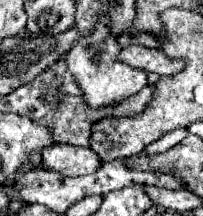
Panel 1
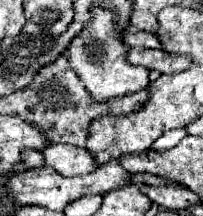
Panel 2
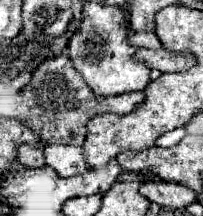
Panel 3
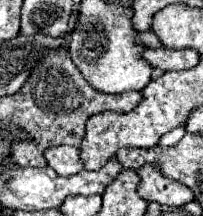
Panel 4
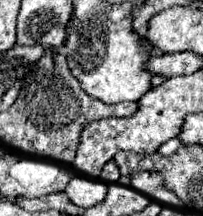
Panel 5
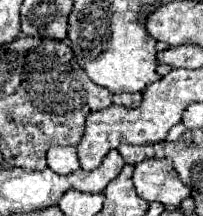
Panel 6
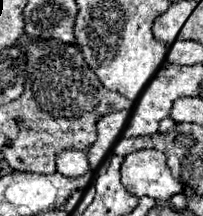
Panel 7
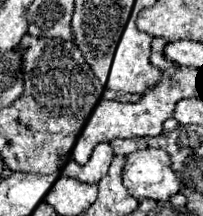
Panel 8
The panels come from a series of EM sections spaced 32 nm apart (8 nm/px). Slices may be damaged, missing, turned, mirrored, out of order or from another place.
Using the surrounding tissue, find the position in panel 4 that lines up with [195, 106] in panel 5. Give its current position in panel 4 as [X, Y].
[198, 97]

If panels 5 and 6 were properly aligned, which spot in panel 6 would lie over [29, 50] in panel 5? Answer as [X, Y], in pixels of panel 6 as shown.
[32, 40]

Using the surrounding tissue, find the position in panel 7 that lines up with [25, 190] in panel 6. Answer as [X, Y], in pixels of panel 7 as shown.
[32, 193]

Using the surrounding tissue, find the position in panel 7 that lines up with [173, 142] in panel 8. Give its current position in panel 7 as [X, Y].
[169, 139]

